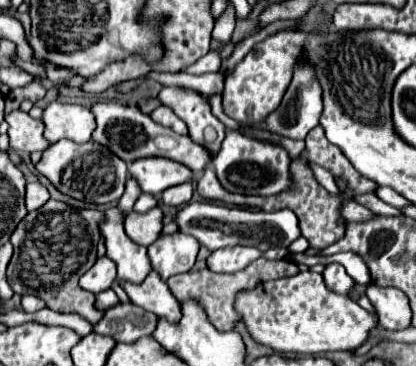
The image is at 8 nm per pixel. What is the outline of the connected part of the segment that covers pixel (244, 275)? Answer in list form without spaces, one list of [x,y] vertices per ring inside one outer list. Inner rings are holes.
[[[258,258],[254,260],[250,266],[246,266],[240,272],[234,274],[216,274],[208,268],[200,270],[200,272],[184,272],[184,274],[176,274],[172,276],[166,284],[170,288],[170,292],[184,302],[186,298],[198,298],[202,300],[202,306],[206,308],[206,314],[210,318],[210,322],[220,330],[220,332],[230,332],[238,322],[240,322],[240,314],[236,314],[234,310],[234,300],[238,296],[238,292],[244,290],[252,290],[256,288],[256,284],[260,282],[268,282],[268,280],[276,280],[276,278],[288,278],[292,274],[298,274],[300,268],[298,264],[290,262],[290,260],[266,260],[266,258]]]

